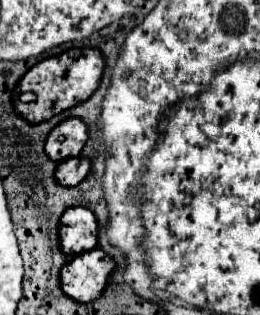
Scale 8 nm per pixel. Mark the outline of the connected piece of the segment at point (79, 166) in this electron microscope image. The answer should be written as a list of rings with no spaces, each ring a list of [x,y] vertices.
[[[70,158],[70,160],[62,160],[56,166],[56,178],[58,184],[62,186],[76,186],[78,182],[82,182],[82,178],[86,178],[86,174],[90,172],[90,160],[88,158]]]

